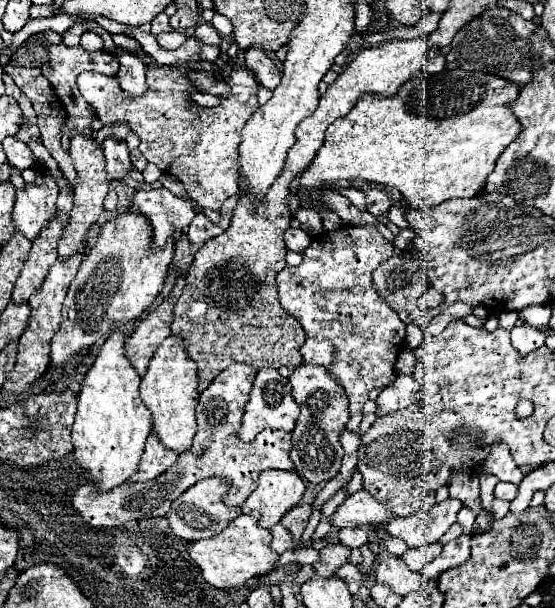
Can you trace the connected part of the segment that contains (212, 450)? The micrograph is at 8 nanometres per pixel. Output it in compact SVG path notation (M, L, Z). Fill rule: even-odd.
M234 364L226 368L226 372L218 374L214 382L200 394L196 406L196 422L198 430L194 442L188 452L178 456L178 462L168 468L160 478L140 484L124 482L122 486L110 490L108 494L98 494L92 484L84 484L72 498L72 508L80 514L82 520L90 522L96 528L118 528L132 520L144 520L148 516L164 516L170 510L170 504L192 484L202 478L224 478L230 482L224 503L230 508L240 508L250 492L254 490L254 482L258 474L270 468L278 470L294 470L294 462L290 460L290 432L282 430L266 430L254 442L240 442L236 430L242 422L242 410L248 400L248 392L252 388L256 370L246 364Z

